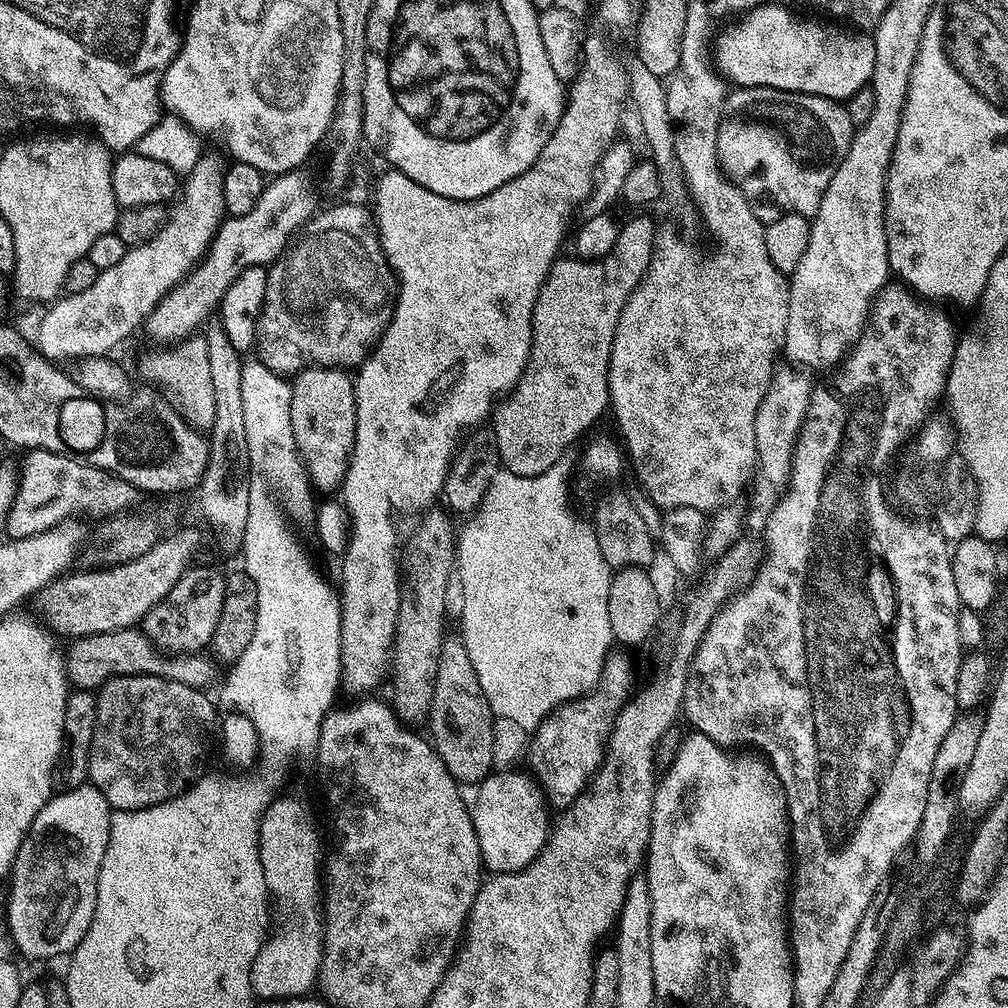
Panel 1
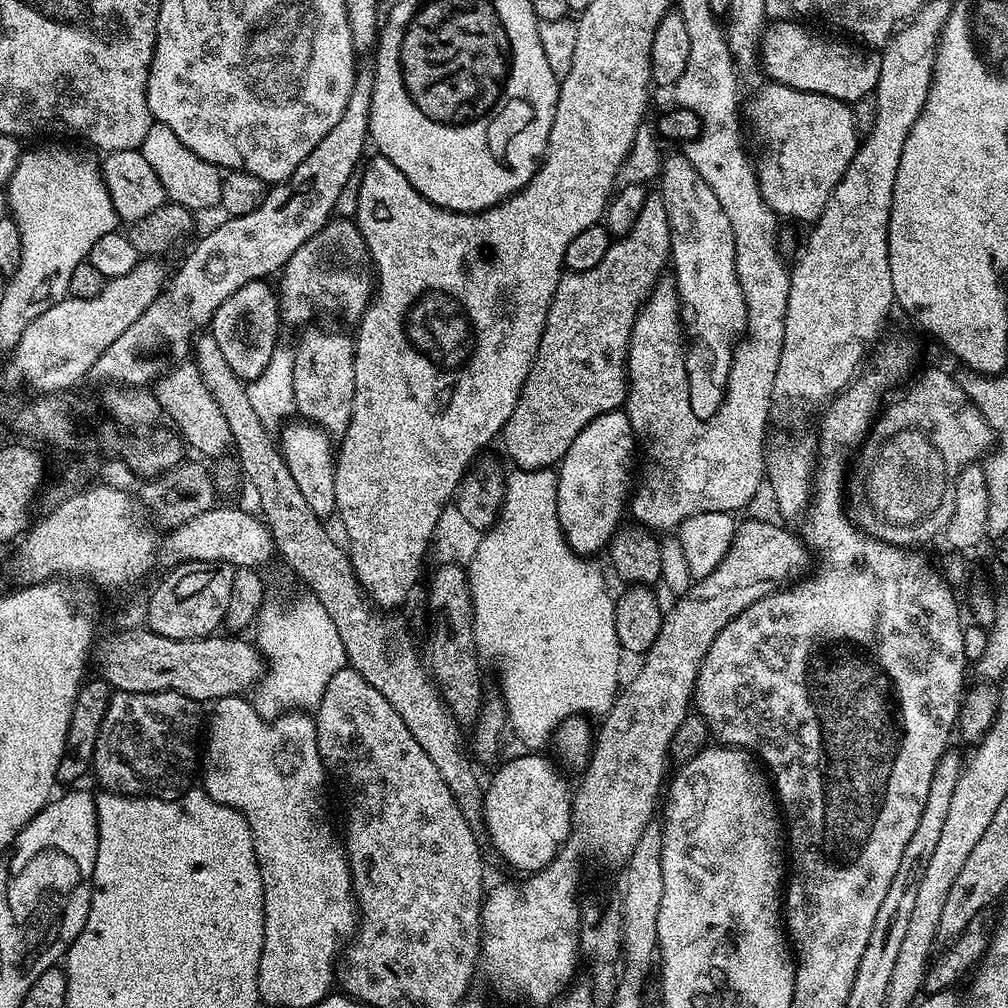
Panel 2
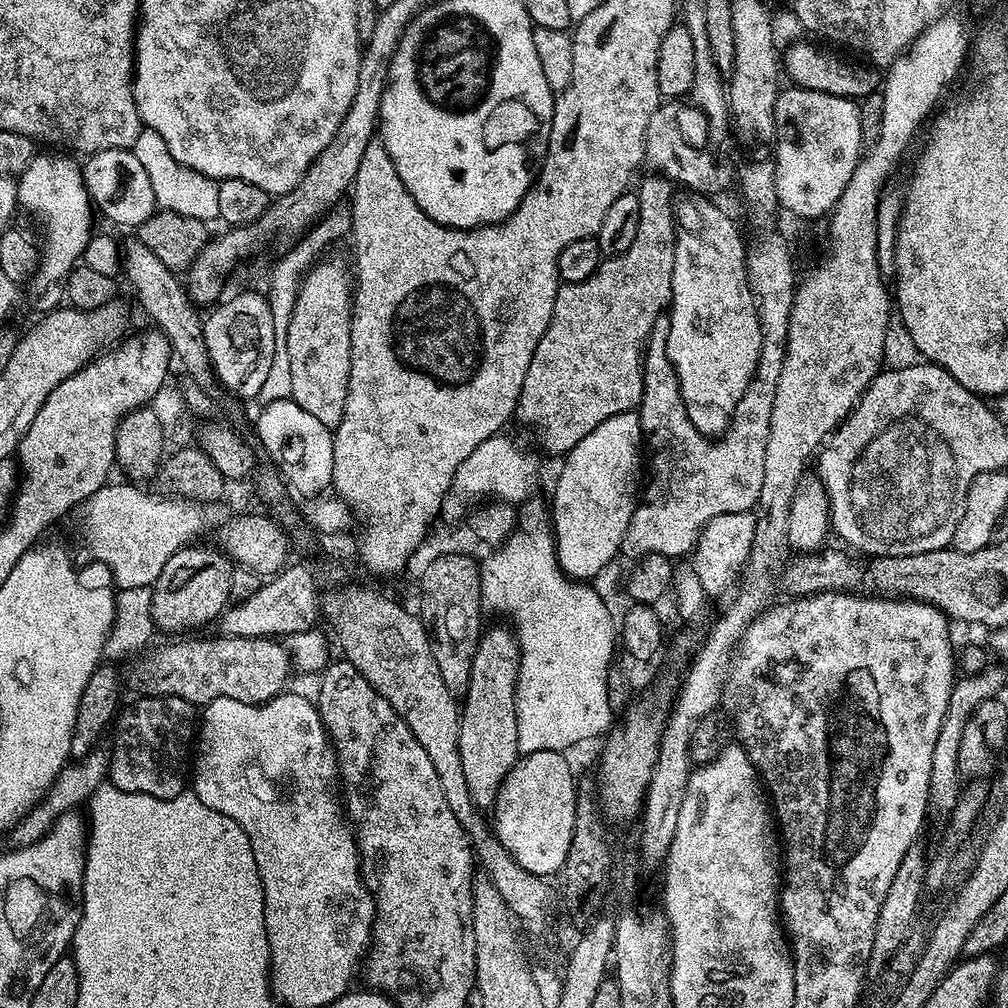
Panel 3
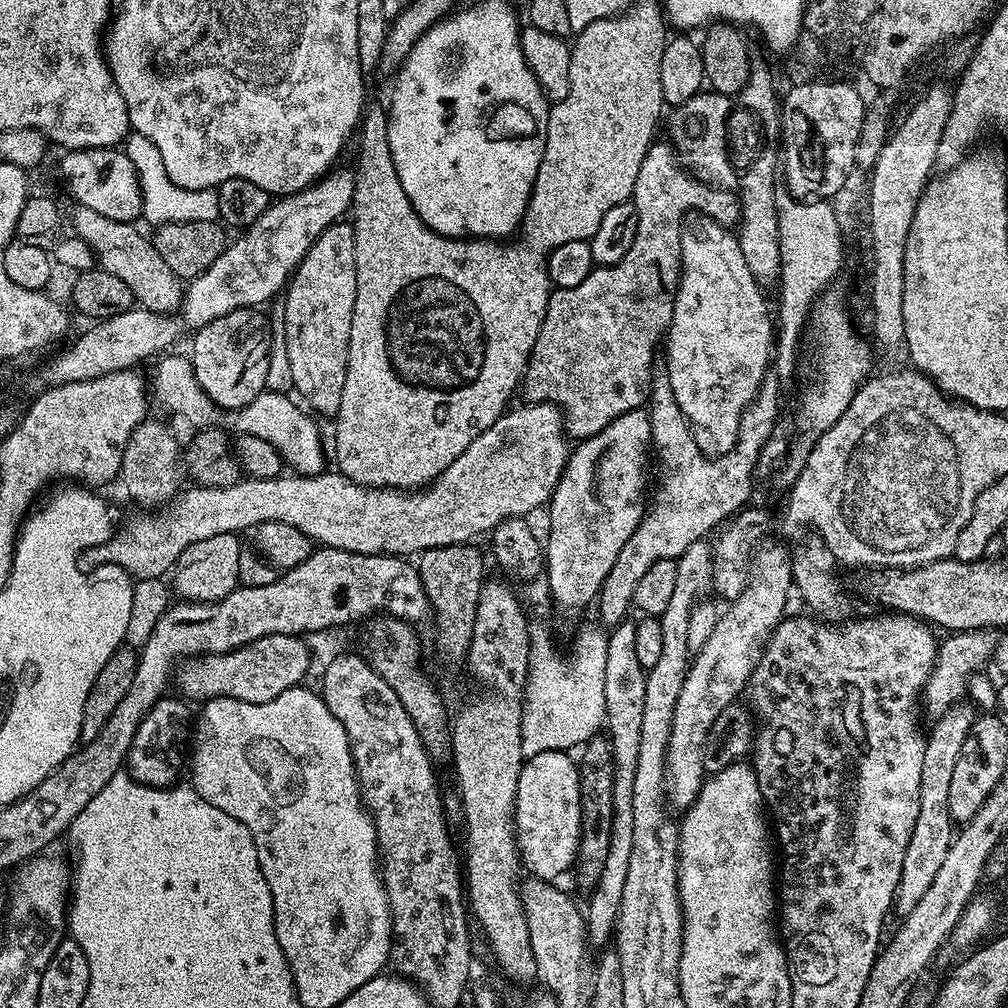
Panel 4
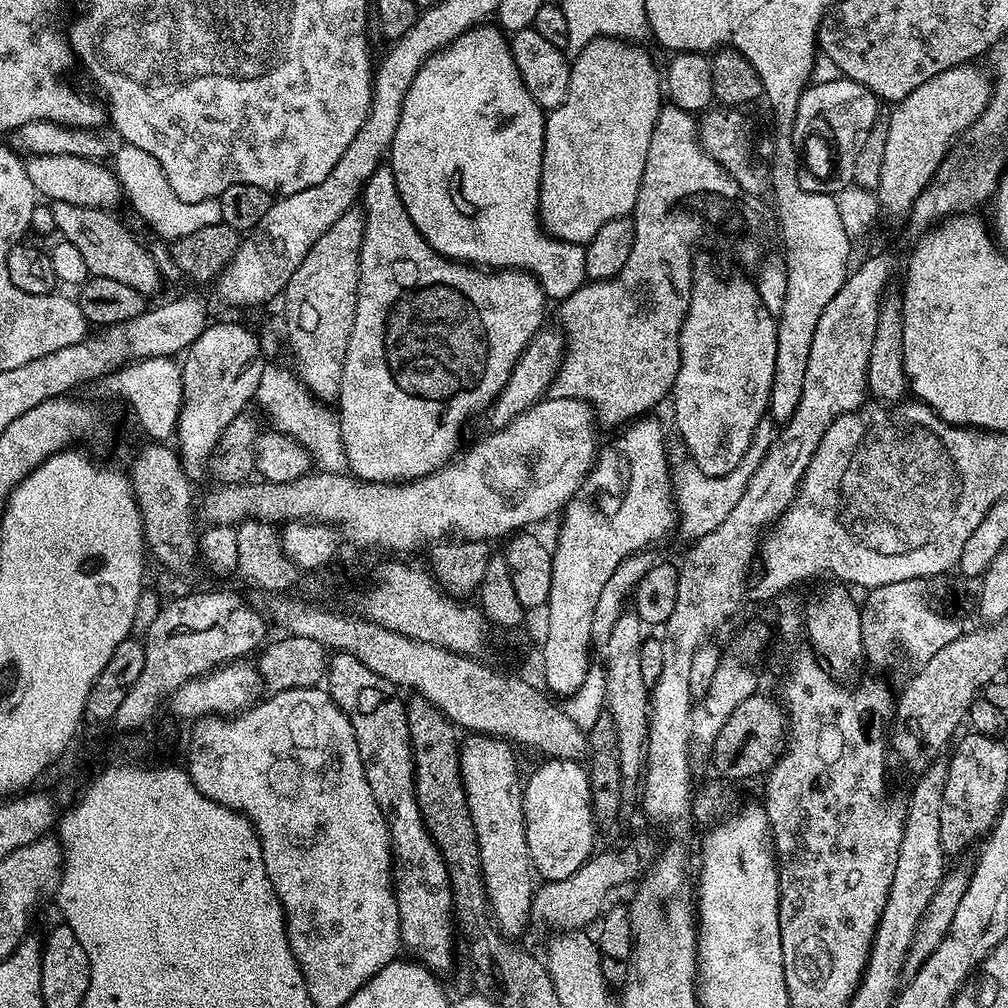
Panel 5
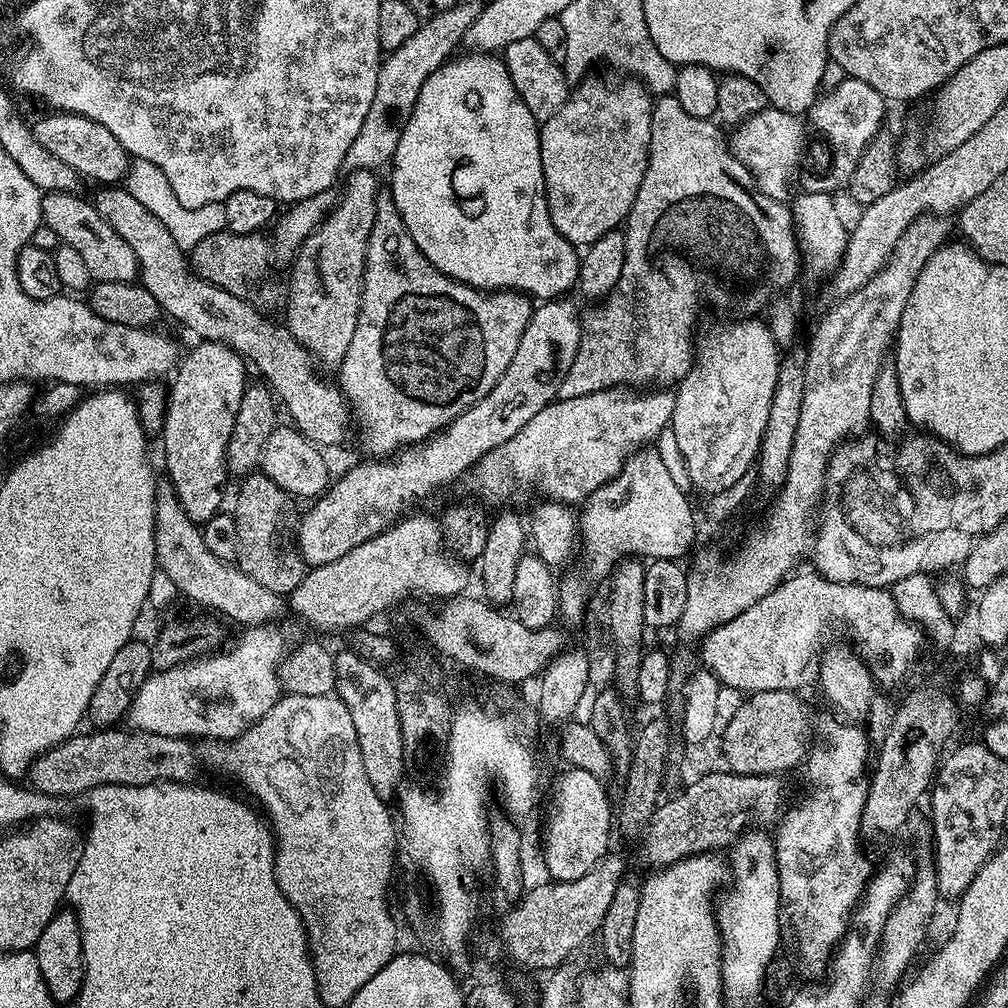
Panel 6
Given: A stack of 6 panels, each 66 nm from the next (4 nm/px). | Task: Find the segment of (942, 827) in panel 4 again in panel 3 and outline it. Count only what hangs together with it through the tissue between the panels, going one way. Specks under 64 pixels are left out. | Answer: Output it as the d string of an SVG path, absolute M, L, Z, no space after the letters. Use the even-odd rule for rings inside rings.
M989 664L981 674L959 677L955 684L952 685L950 702L947 703L946 718L943 719L942 729L938 732L938 741L934 744L933 761L931 763L930 786L928 787L928 805L929 811L933 817L938 816L941 820L947 819L951 815L954 806L960 797L960 775L957 770L958 764L958 747L962 740L962 730L965 729L966 722L969 721L974 710L986 700L995 699L1004 686L1006 680L1005 672L995 664Z

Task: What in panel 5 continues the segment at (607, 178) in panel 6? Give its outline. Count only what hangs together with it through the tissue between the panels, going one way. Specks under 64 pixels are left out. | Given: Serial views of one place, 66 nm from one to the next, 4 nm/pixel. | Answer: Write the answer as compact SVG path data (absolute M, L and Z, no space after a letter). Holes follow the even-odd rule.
M599 36L575 53L571 61L572 73L570 86L562 106L551 109L544 122L544 153L540 167L540 223L549 236L557 240L569 240L575 244L588 245L598 230L608 222L615 219L631 217L638 202L638 190L642 186L642 174L646 170L646 154L650 150L650 134L654 134L654 122L658 122L658 114L662 107L662 72L656 69L652 56L644 46L633 46L631 43L615 39L610 36Z

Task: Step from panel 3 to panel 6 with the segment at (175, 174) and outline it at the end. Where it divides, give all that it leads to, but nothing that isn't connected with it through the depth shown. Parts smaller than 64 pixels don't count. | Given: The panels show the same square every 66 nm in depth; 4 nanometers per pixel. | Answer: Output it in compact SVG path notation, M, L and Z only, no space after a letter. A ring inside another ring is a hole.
M133 159L129 163L128 174L122 184L130 194L134 194L134 198L138 198L138 202L142 202L142 206L146 206L146 210L150 210L150 214L154 214L154 218L158 218L158 222L162 222L162 226L166 226L166 230L170 230L174 242L178 242L178 246L182 249L190 250L198 246L202 238L226 229L226 210L223 203L207 204L201 208L182 206L182 202L174 198L174 190L170 190L170 182L166 182L166 174L162 174L162 170L154 166L154 162Z

